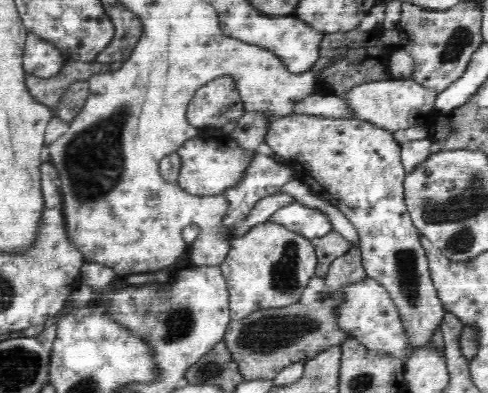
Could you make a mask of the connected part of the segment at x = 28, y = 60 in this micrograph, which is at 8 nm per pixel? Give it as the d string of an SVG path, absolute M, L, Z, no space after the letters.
M28 32L22 60L26 75L47 79L57 75L65 62L59 49L51 42Z

